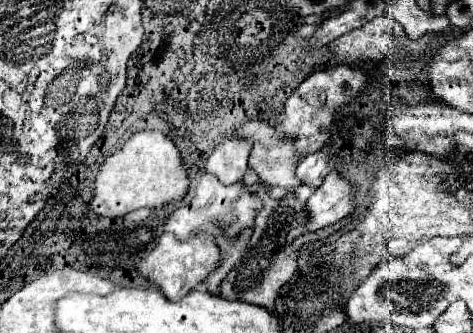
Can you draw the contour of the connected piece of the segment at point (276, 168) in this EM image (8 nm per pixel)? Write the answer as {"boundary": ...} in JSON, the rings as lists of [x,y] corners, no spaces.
{"boundary":[[[246,121],[236,129],[236,135],[240,139],[250,139],[252,141],[252,151],[250,151],[248,165],[250,165],[250,169],[254,169],[258,173],[260,181],[264,181],[268,185],[286,187],[286,189],[300,185],[300,181],[294,179],[296,177],[294,169],[296,169],[300,159],[294,151],[294,147],[292,147],[292,141],[290,139],[280,139],[278,127],[272,127],[266,121]]]}

